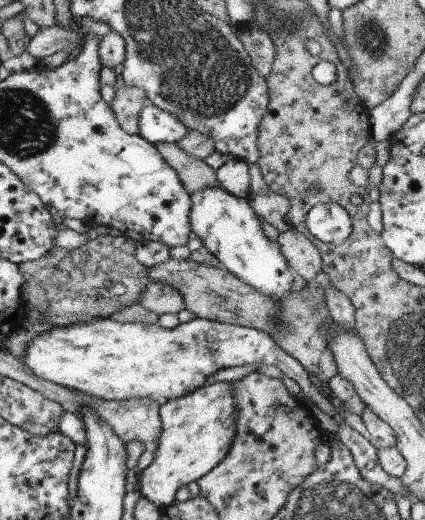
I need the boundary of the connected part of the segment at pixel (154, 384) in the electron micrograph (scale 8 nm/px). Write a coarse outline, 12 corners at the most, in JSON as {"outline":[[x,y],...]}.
{"outline":[[206,318],[48,329],[21,362],[104,401],[161,406],[220,369],[277,367],[336,422],[365,481],[408,498],[266,333]]}

